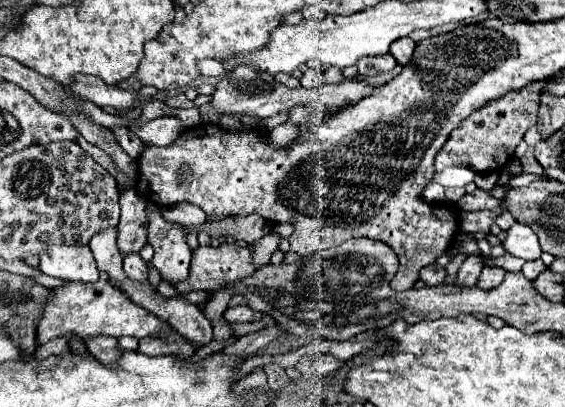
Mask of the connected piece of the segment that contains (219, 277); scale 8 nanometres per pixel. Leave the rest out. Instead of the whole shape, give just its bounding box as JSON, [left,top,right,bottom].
[174,244,256,294]

